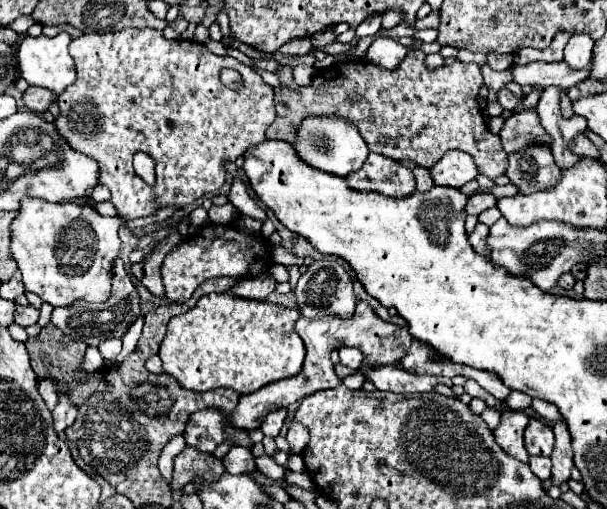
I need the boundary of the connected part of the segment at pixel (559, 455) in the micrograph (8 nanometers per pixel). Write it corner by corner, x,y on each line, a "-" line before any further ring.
557,421
553,425
555,431
555,447
551,453
551,461
553,461
553,485
561,485
565,481
569,481
571,477
571,469
573,469
573,449
571,449
571,437
569,437
569,429
563,421

